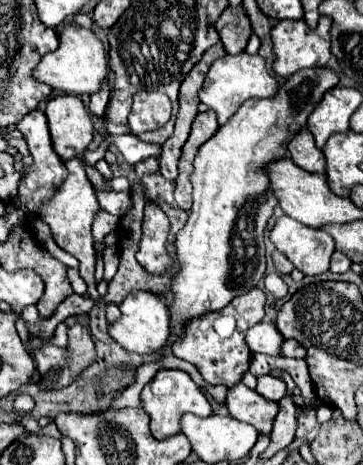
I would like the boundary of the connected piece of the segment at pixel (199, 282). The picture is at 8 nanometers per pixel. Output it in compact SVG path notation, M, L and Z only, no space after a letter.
M313 68L313 70L301 70L301 74L293 74L273 98L267 100L247 100L239 106L239 110L233 114L233 118L217 130L209 142L201 146L195 158L195 170L191 174L193 184L193 206L189 210L189 220L185 228L175 238L177 258L181 264L179 274L173 278L173 302L169 304L171 312L171 338L169 344L173 344L173 338L181 336L181 326L189 318L201 316L203 312L215 312L225 308L235 296L241 296L257 286L261 276L265 274L265 246L263 246L263 230L267 226L269 216L273 214L273 208L277 206L277 198L273 190L269 188L269 174L267 166L275 160L289 158L289 142L295 138L295 134L307 126L309 114L317 108L323 94L337 84L337 74L329 68Z

